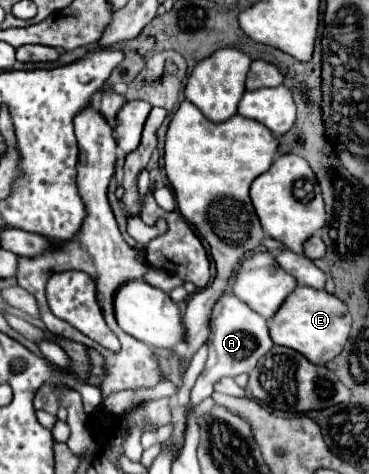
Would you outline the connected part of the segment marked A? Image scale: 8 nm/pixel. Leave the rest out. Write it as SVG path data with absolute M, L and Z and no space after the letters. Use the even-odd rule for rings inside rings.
M224 293L218 303L214 305L212 319L210 319L210 337L208 337L208 361L206 369L198 377L192 393L190 393L190 403L188 409L194 411L196 405L200 405L204 399L212 395L212 385L220 377L236 377L240 373L250 373L258 359L268 353L272 347L272 339L268 335L268 325L266 319L258 313L254 313L248 305L244 305L234 293Z

